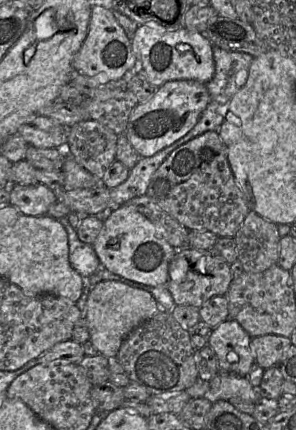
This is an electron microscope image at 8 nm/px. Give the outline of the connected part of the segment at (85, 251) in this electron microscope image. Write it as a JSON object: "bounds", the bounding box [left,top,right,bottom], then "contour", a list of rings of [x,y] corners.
{"bounds":[64,226,100,278],"contour":[[[71,226],[64,227],[68,235],[69,262],[73,269],[83,278],[88,278],[100,267],[98,259],[92,245],[83,243],[77,235],[76,229]]]}

